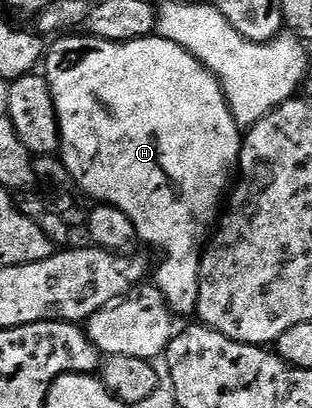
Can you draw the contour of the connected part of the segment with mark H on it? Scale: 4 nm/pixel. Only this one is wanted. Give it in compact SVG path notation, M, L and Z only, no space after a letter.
M90 34L82 35L64 35L59 38L64 38L64 40L57 41L52 48L50 45L45 52L45 68L47 64L45 75L51 87L57 118L59 119L58 155L84 197L92 196L92 201L108 204L117 210L121 210L121 214L125 214L125 218L129 218L129 222L133 222L136 237L140 241L144 240L145 243L152 244L157 251L163 252L163 261L156 268L154 265L153 268L153 276L155 272L153 283L155 287L161 290L165 302L171 307L171 311L176 317L194 317L196 315L197 294L199 293L199 275L201 274L203 250L209 239L209 233L220 215L221 201L232 183L233 173L236 171L239 162L239 151L243 149L243 136L239 123L235 121L229 110L219 79L201 61L193 58L193 54L189 54L189 50L177 46L177 42L169 42L157 34L146 36L140 40L124 40L122 42L101 40L99 37Z

